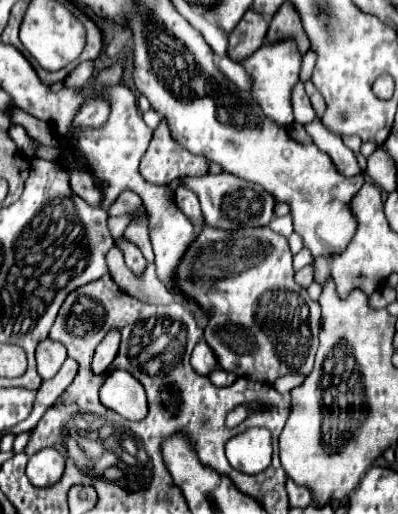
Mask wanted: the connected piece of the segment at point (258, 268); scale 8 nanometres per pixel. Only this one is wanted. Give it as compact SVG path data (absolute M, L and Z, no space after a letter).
M207 226L185 252L177 276L179 282L185 282L187 288L199 296L199 304L211 310L211 318L205 328L205 340L213 348L221 368L239 372L241 376L263 384L273 384L279 376L285 374L307 376L311 372L317 352L321 308L309 298L307 290L303 290L293 280L291 258L293 256L287 240L273 232L269 226L237 230L219 230Z

